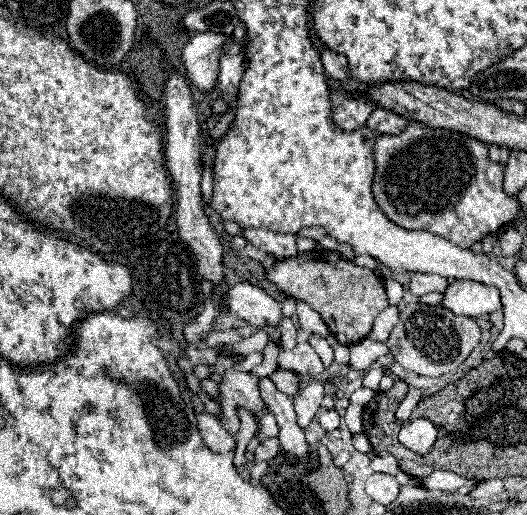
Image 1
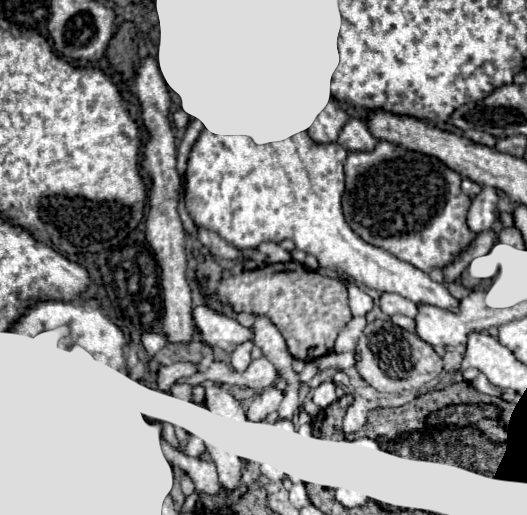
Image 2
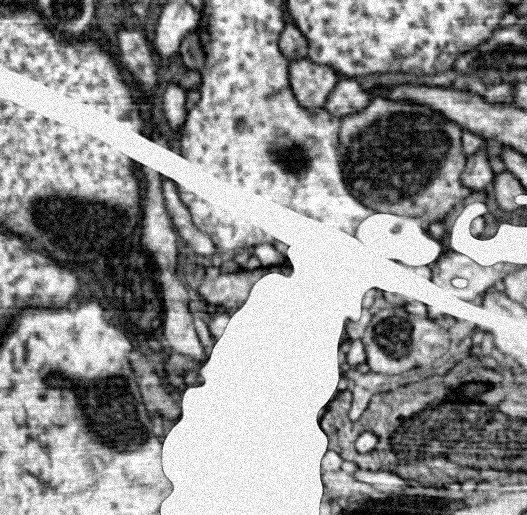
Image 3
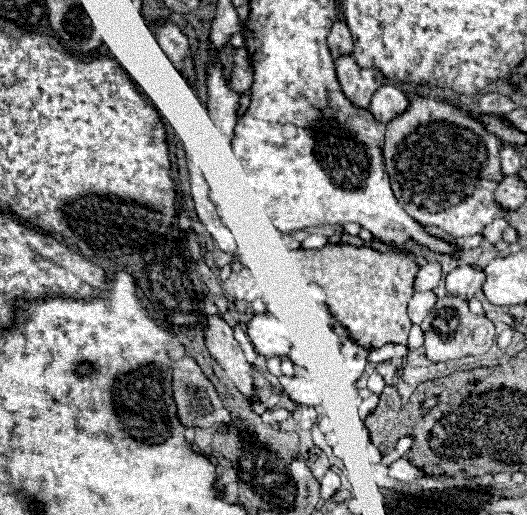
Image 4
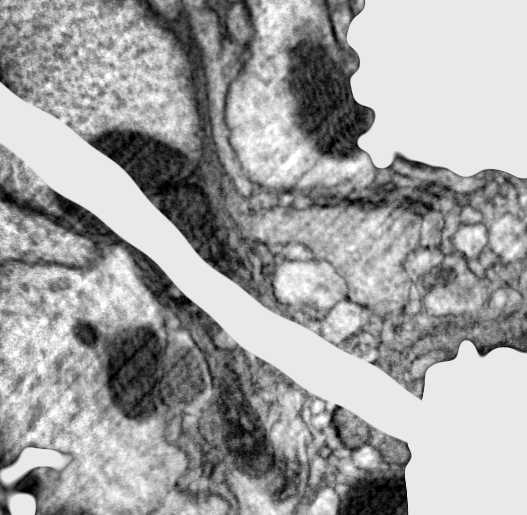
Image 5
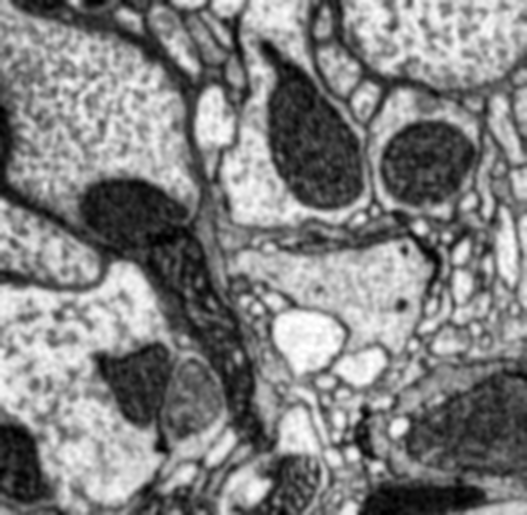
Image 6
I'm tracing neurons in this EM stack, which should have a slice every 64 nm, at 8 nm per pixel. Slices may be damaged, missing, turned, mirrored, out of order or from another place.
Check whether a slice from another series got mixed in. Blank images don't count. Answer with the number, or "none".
none

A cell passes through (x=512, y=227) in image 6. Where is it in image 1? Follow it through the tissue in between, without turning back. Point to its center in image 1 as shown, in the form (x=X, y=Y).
(x=520, y=168)

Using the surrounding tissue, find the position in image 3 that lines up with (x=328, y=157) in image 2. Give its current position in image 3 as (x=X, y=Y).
(x=322, y=127)

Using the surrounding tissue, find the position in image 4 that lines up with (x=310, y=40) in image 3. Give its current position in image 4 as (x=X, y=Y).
(x=358, y=44)

